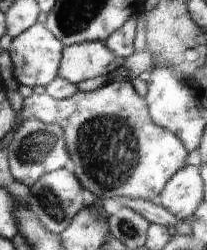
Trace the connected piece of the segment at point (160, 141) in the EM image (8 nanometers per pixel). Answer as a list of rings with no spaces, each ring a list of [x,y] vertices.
[[[131,76],[123,81],[109,80],[92,92],[77,91],[67,99],[56,98],[47,91],[34,93],[24,98],[18,125],[31,117],[63,127],[75,172],[101,204],[105,199],[125,197],[151,200],[186,166],[189,152],[185,144],[174,132],[151,119],[150,104],[139,95]]]

